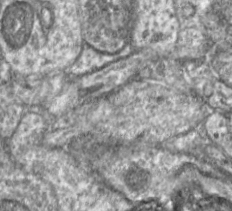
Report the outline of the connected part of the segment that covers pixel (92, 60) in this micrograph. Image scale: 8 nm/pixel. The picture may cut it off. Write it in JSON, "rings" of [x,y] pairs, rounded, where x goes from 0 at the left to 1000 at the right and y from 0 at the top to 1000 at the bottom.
{"rings":[[[547,204],[517,242],[491,256],[427,246],[392,218],[362,209],[341,270],[276,346],[293,365],[345,365],[427,332],[522,275],[539,275],[578,242],[582,232],[560,204]]]}

